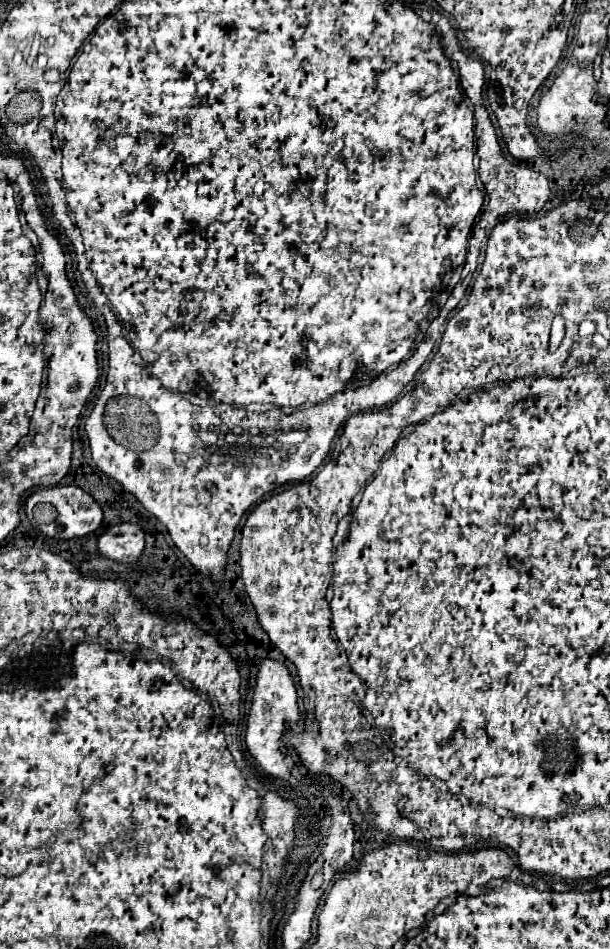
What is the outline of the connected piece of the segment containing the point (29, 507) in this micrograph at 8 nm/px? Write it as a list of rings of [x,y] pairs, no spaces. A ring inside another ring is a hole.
[[[54,486],[54,488],[36,490],[26,498],[24,510],[30,524],[52,538],[82,538],[86,534],[92,534],[102,524],[102,510],[98,502],[78,486]],[[48,508],[56,510],[56,516],[52,522],[50,518],[46,518]]]

